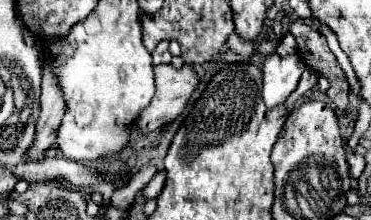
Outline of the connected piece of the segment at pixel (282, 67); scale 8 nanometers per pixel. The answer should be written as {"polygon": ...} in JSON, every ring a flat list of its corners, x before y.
{"polygon":[[277,52,269,54,263,64,263,102,267,108,283,104,287,96,295,90,305,62,297,54,281,58]]}

